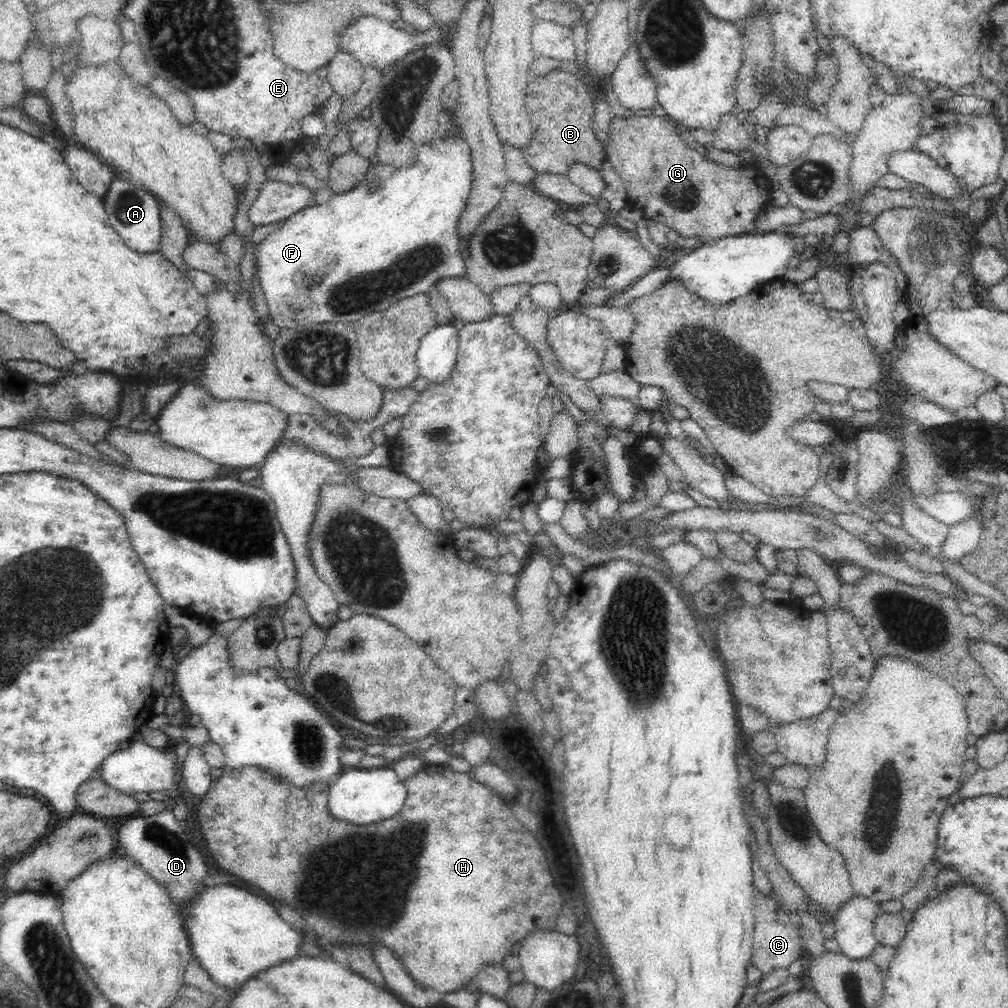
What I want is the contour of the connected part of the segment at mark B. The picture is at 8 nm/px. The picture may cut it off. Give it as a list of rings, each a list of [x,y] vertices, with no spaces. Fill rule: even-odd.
[[[552,69],[542,77],[529,80],[526,99],[525,107],[529,114],[529,120],[533,124],[533,130],[530,142],[526,142],[520,151],[530,168],[542,173],[566,175],[571,163],[585,162],[588,166],[601,170],[601,164],[605,158],[604,144],[597,139],[593,127],[595,108],[582,78],[579,79],[569,71],[566,72],[565,69]]]

